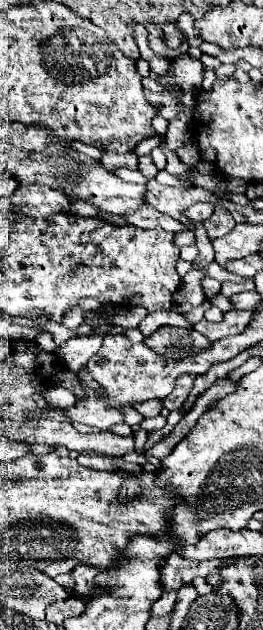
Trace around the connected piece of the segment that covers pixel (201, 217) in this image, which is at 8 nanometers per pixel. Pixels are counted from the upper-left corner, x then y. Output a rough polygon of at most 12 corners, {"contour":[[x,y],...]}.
{"contour":[[197,202],[183,210],[193,222],[205,222],[213,214],[213,204]]}

